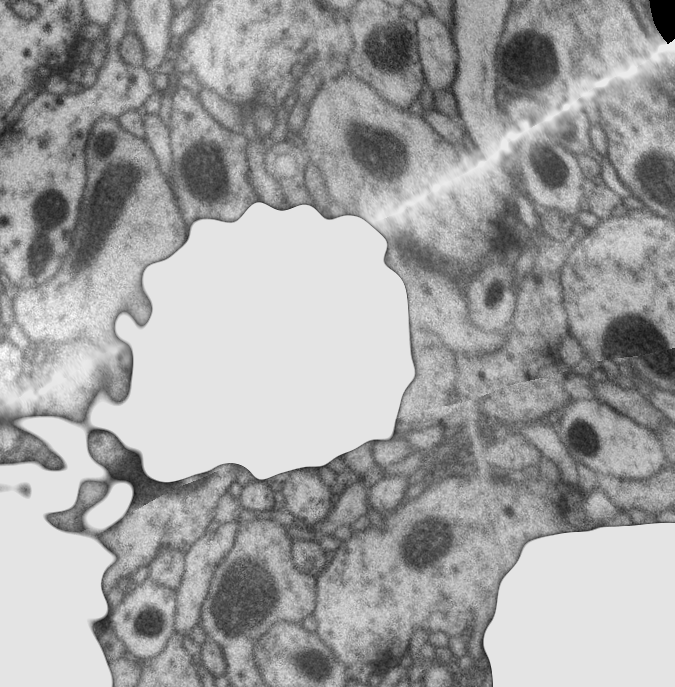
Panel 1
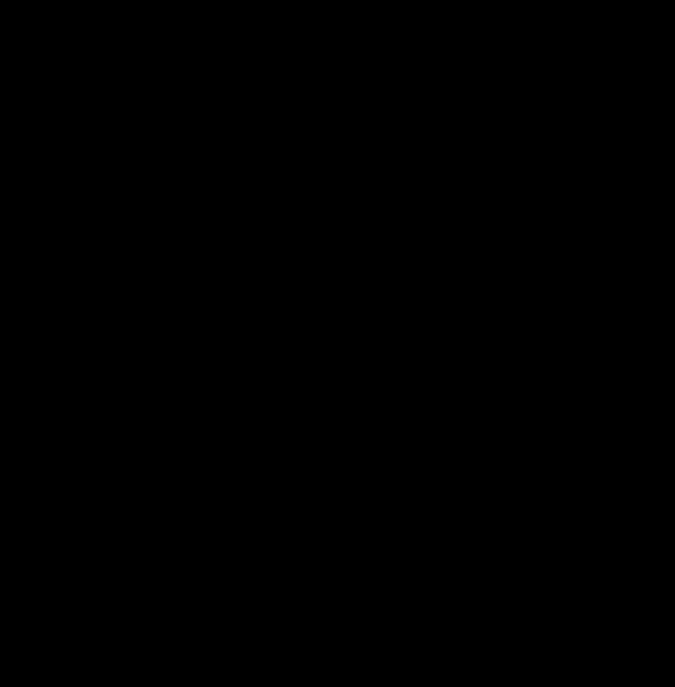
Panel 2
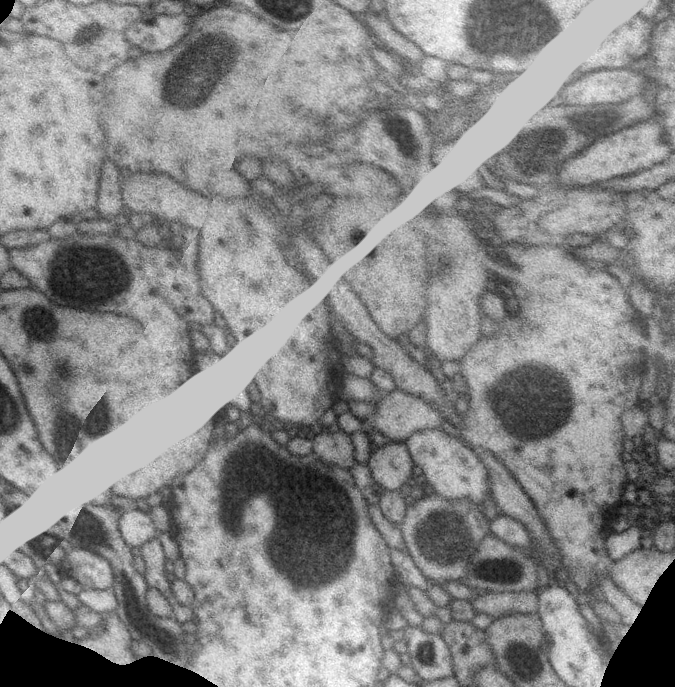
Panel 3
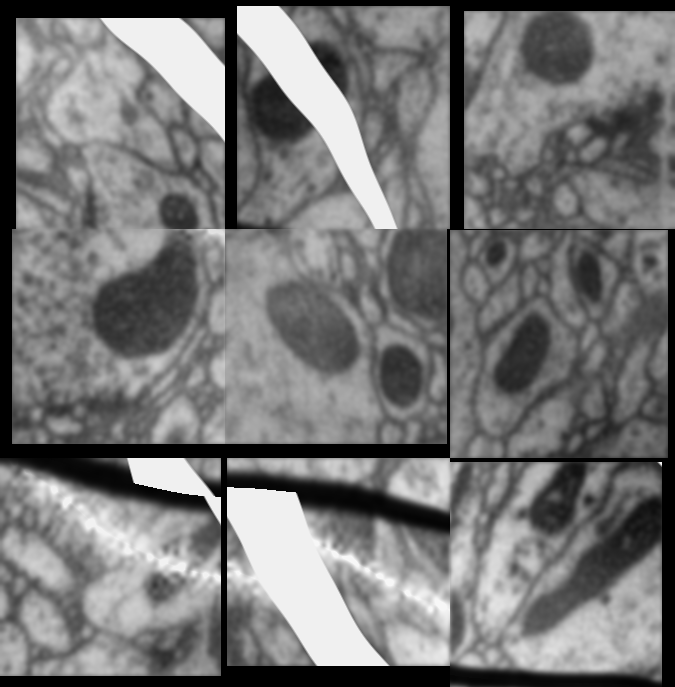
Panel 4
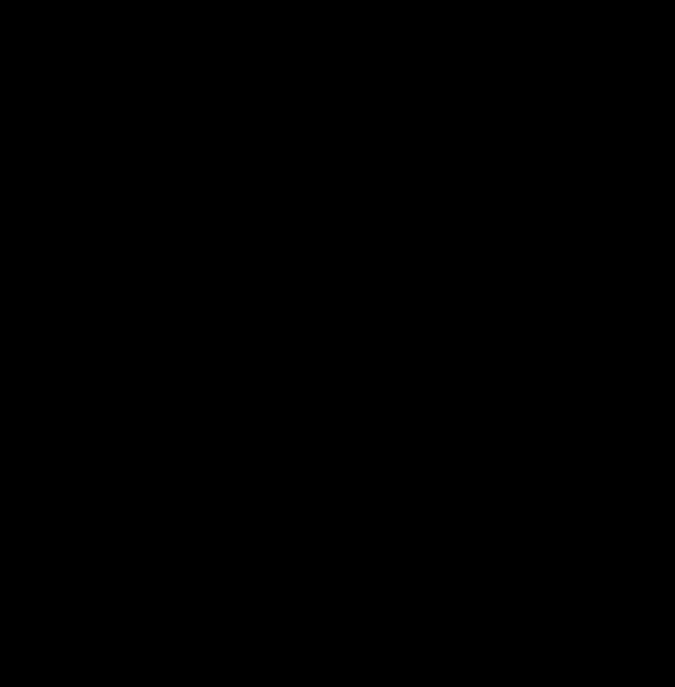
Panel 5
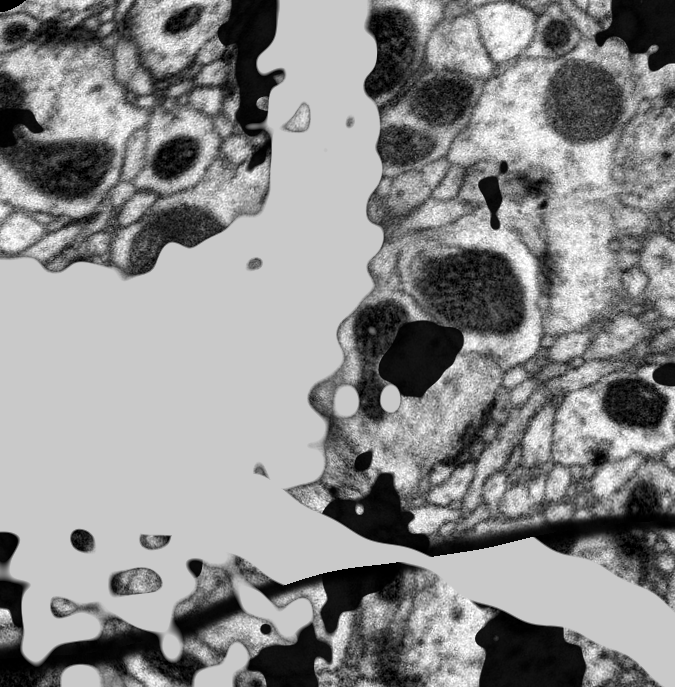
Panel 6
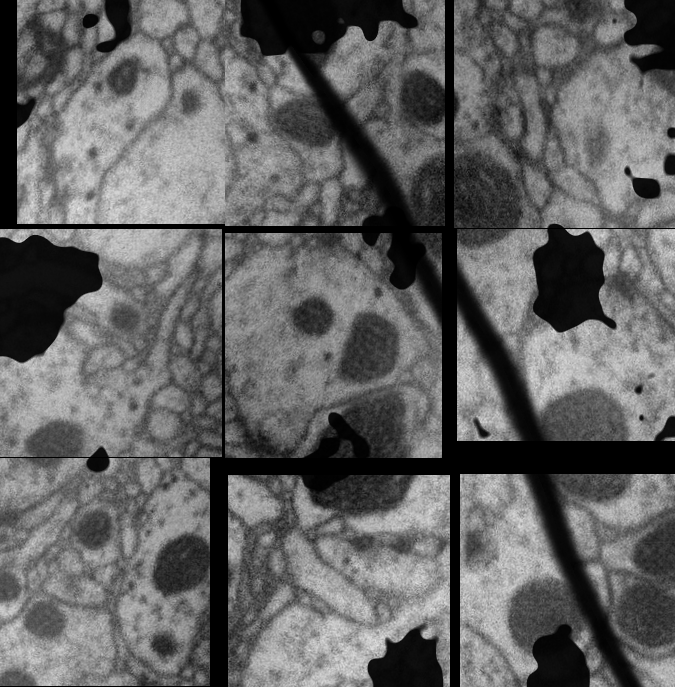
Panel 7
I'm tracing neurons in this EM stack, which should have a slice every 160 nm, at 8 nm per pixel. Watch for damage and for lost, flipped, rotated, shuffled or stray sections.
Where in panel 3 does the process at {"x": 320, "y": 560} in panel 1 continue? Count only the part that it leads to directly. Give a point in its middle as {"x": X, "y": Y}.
{"x": 451, "y": 466}

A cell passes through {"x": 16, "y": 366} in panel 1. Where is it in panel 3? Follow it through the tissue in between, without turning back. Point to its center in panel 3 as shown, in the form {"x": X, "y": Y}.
{"x": 136, "y": 526}

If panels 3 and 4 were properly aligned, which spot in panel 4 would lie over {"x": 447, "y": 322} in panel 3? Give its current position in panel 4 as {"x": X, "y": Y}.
{"x": 134, "y": 601}

